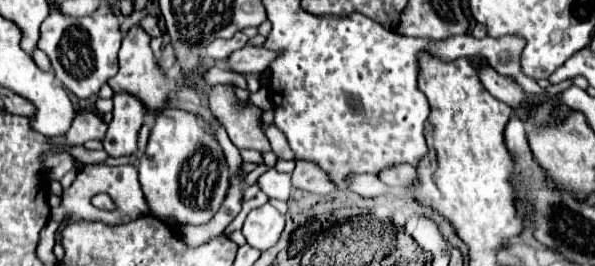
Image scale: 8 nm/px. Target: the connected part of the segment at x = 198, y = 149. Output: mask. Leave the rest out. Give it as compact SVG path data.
M164 108L156 114L156 122L150 130L150 138L148 138L148 148L144 152L144 156L140 156L140 184L142 184L142 192L146 196L146 202L152 210L152 214L160 220L168 220L168 218L176 218L180 224L206 224L214 218L214 214L218 212L226 190L228 190L228 164L224 158L224 152L216 140L214 134L210 134L204 126L202 120L186 110L180 108Z

